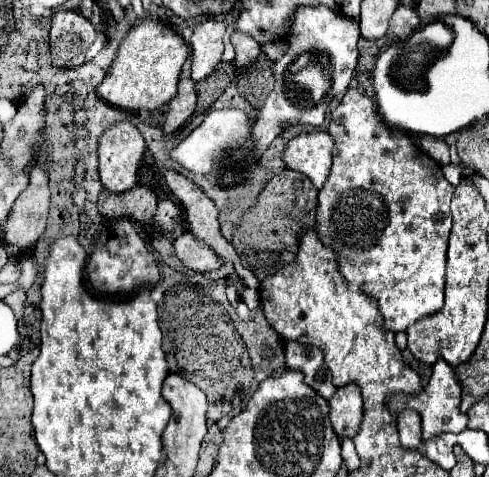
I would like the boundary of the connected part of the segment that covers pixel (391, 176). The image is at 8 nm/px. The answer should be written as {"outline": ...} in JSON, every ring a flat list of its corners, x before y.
{"outline":[[348,88,338,108,332,110,328,134,334,138,334,154,330,176,318,192,318,238,334,250,346,286,374,298,384,316,384,326,392,332,402,332,418,318,434,314,444,306,444,266,452,228,450,198,454,186,444,178,440,164,422,154,406,132,386,128,374,100,356,88]]}

